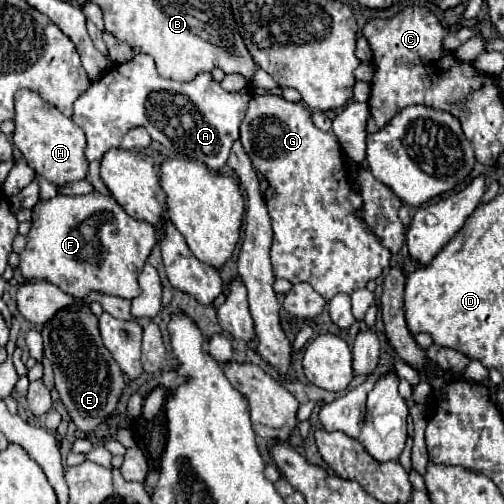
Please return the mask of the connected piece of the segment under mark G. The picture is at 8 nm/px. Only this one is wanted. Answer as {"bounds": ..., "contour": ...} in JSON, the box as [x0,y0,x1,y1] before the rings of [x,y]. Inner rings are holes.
{"bounds":[240,93,390,301],"contour":[[[276,93],[252,95],[240,125],[240,141],[254,169],[260,171],[274,189],[274,197],[268,201],[268,213],[274,229],[270,259],[276,277],[288,279],[290,283],[308,281],[330,301],[336,293],[352,293],[354,289],[366,287],[370,279],[376,279],[384,267],[388,267],[390,251],[384,249],[376,235],[354,215],[354,211],[362,207],[362,197],[352,189],[350,171],[336,135],[332,131],[320,131],[304,105],[290,103]]]}

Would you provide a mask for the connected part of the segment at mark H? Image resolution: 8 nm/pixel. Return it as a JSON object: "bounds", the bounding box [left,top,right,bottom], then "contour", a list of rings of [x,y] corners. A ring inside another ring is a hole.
{"bounds":[14,89,88,187],"contour":[[[22,89],[16,95],[16,131],[14,145],[20,149],[24,161],[56,187],[86,179],[88,161],[84,155],[86,137],[84,131],[56,107],[46,103],[38,93]]]}

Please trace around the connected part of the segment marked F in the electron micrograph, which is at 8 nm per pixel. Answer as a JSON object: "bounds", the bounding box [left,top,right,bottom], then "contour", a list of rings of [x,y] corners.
{"bounds":[20,191,156,299],"contour":[[[92,191],[88,195],[56,195],[48,201],[40,201],[32,209],[32,227],[26,235],[26,247],[20,253],[20,271],[26,279],[44,279],[58,285],[64,293],[84,299],[90,291],[110,293],[122,299],[134,299],[140,295],[138,271],[142,271],[152,247],[156,245],[156,229],[130,217],[110,195]]]}

